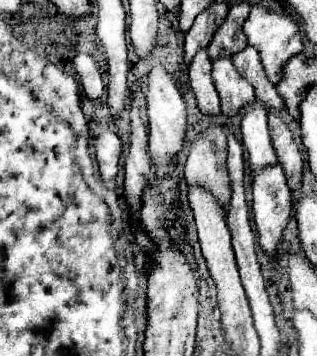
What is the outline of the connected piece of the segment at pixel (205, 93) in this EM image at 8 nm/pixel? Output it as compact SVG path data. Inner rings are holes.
M198 50L190 66L190 84L192 84L200 112L214 116L214 114L220 114L220 98L214 88L210 70L212 70L212 62L208 58L208 52Z

